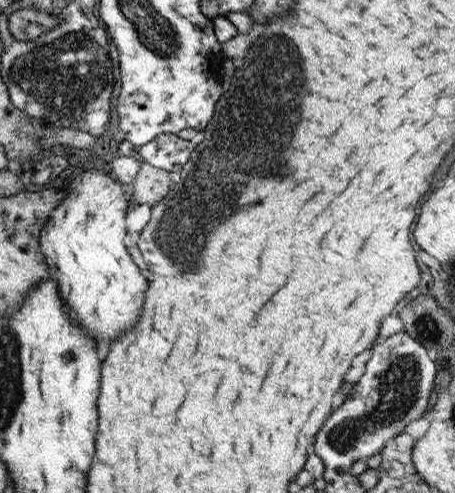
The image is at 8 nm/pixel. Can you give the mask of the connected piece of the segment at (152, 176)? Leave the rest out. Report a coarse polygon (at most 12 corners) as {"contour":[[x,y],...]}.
{"contour":[[141,161],[133,199],[153,207],[170,191],[166,170]]}

